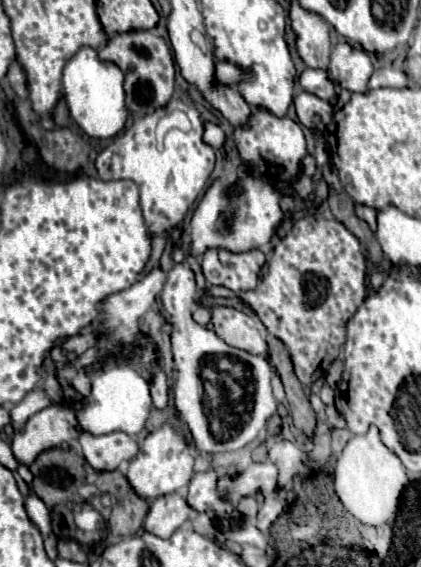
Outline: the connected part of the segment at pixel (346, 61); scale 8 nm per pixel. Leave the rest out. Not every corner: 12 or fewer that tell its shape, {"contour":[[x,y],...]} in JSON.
{"contour":[[348,42],[332,48],[328,76],[350,92],[366,92],[372,62]]}

